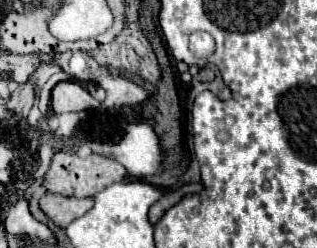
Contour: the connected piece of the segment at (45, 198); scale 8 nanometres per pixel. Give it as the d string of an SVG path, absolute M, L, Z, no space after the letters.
M46 193L40 197L40 209L46 213L50 221L54 221L58 227L66 229L70 221L76 217L82 217L86 209L90 209L90 199L74 199L74 197L62 197L54 193Z

